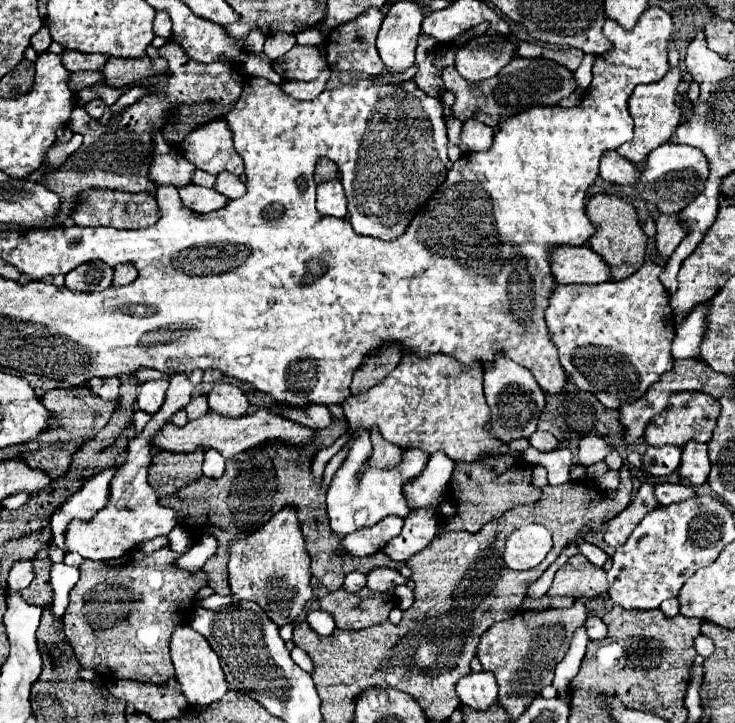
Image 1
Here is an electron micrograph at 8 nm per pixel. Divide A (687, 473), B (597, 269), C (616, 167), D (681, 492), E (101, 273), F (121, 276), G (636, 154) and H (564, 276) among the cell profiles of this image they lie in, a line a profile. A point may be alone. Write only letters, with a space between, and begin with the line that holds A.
A
B H
C
D
E
F
G

